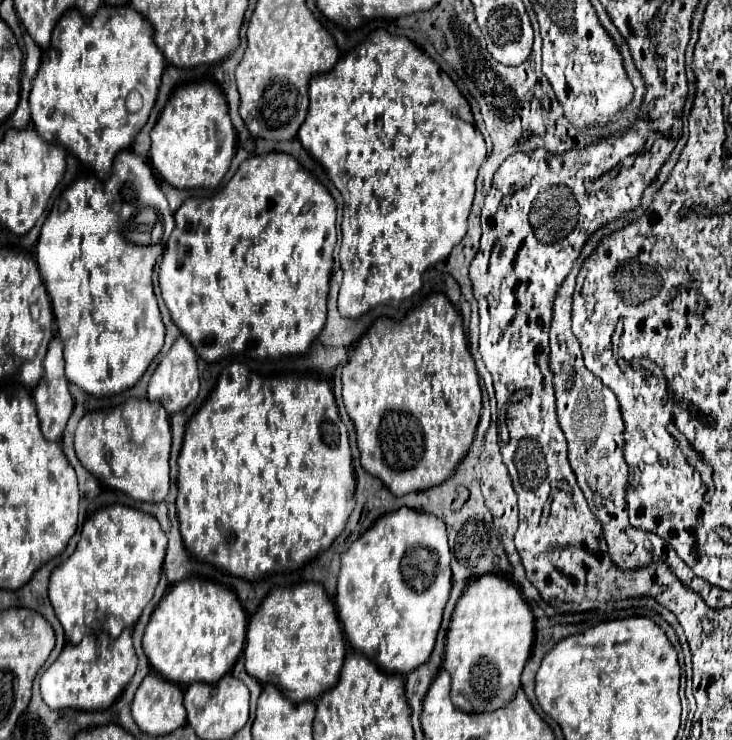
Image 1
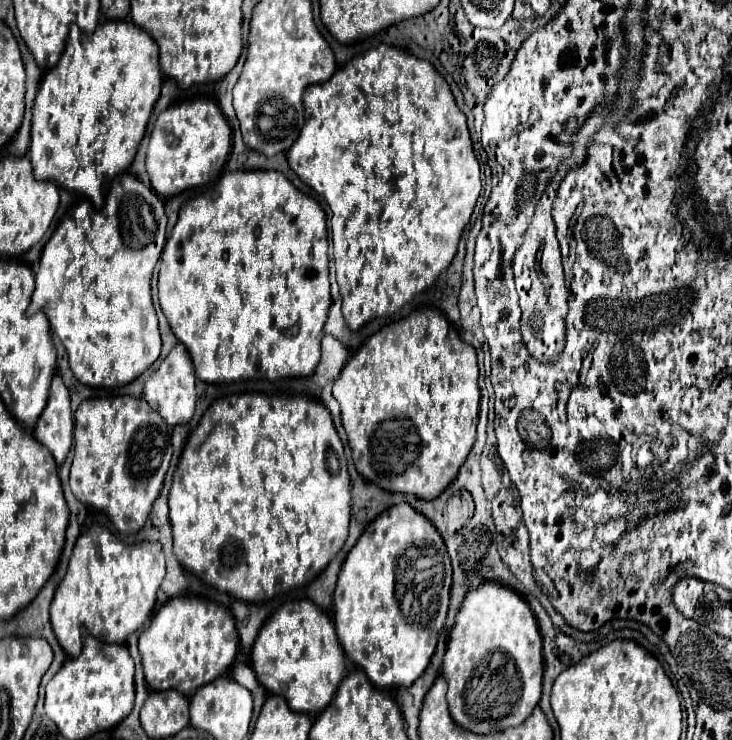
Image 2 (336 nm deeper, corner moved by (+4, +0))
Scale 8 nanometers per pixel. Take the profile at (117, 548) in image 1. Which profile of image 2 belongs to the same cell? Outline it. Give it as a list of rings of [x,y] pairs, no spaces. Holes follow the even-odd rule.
[[[107,529],[79,535],[67,573],[57,585],[51,605],[51,627],[59,645],[69,657],[77,657],[83,647],[83,627],[87,627],[89,635],[101,637],[101,641],[125,643],[151,615],[163,577],[165,557],[161,553],[161,543],[141,541],[127,545]]]

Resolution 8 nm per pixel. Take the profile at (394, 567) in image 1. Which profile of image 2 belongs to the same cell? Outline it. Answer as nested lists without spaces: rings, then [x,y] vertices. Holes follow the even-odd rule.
[[[399,503],[385,509],[373,523],[367,525],[355,547],[349,551],[339,573],[333,595],[335,631],[345,655],[361,665],[367,677],[381,689],[409,687],[427,669],[439,631],[445,625],[451,591],[451,561],[445,543],[427,517],[417,513],[409,503]]]

